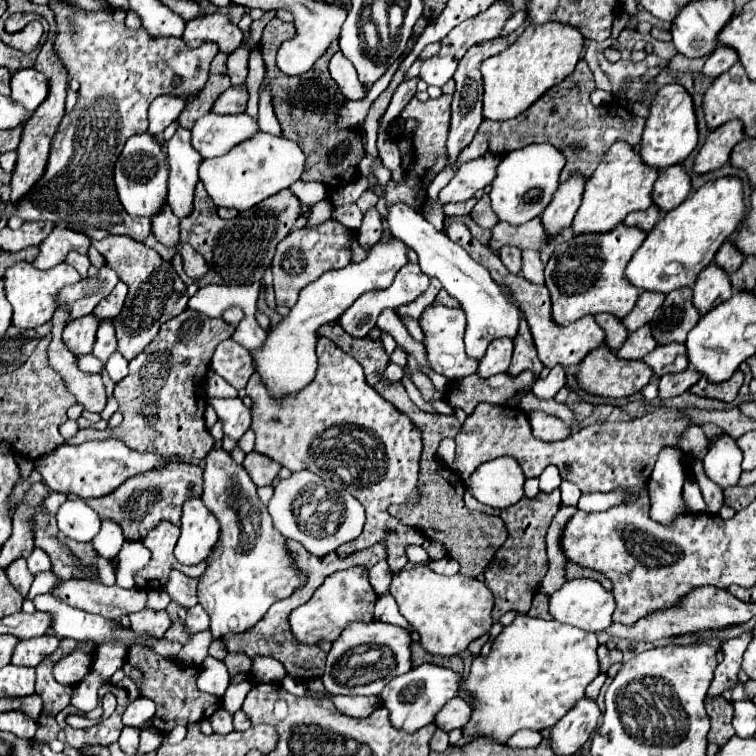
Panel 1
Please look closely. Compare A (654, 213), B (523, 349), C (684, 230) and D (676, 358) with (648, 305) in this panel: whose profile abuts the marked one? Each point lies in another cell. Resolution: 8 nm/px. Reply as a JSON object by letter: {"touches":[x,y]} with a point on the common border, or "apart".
{"A":"apart","B":"apart","C":{"touches":[653,290]},"D":"apart"}

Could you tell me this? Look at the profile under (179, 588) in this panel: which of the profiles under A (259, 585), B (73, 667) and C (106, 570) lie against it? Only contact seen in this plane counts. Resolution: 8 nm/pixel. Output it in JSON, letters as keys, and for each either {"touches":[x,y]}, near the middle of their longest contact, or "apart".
{"A":{"touches":[197,591]},"B":"apart","C":"apart"}

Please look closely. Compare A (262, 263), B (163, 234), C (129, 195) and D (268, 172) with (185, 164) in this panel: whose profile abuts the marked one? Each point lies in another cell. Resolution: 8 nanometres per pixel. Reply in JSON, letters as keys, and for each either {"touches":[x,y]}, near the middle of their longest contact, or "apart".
{"A":{"touches":[192,208]},"B":{"touches":[173,211]},"C":{"touches":[168,171]},"D":{"touches":[199,169]}}

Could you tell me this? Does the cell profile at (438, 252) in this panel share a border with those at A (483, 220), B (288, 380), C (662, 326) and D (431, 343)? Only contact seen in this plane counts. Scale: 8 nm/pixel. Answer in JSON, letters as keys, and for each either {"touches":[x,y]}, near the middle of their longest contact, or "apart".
{"A":"apart","B":{"touches":[401,241]},"C":"apart","D":{"touches":[464,334]}}

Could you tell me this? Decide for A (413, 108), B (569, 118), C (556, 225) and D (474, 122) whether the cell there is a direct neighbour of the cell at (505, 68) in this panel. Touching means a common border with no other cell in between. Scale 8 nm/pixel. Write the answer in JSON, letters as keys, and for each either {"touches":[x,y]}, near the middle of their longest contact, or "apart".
{"A":"apart","B":{"touches":[538,98]},"C":"apart","D":{"touches":[488,58]}}

